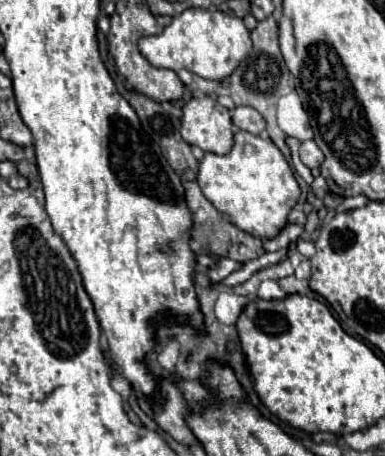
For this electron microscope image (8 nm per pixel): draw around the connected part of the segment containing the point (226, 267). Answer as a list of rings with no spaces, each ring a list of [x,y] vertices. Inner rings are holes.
[[[221,258],[221,260],[219,260],[219,264],[217,264],[215,268],[211,268],[211,270],[209,270],[209,276],[211,276],[211,280],[221,282],[223,278],[227,278],[231,272],[239,270],[241,266],[243,266],[241,262],[233,262],[231,258]]]

